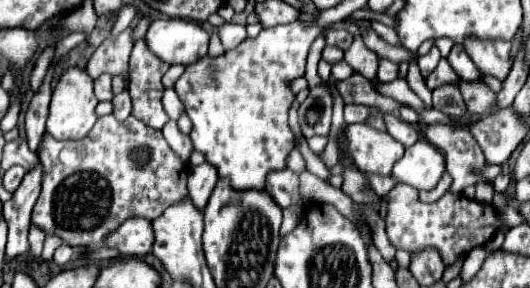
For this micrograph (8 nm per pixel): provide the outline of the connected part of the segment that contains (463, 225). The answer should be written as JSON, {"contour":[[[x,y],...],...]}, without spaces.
{"contour":[[[396,184],[386,196],[386,234],[394,248],[402,248],[410,254],[422,252],[426,248],[438,250],[444,266],[452,266],[460,256],[470,254],[474,248],[484,246],[496,230],[508,232],[510,226],[506,226],[498,214],[498,210],[492,204],[482,204],[476,200],[468,200],[464,194],[444,194],[438,202],[424,204],[418,200],[418,190],[414,190],[408,184]]]}

